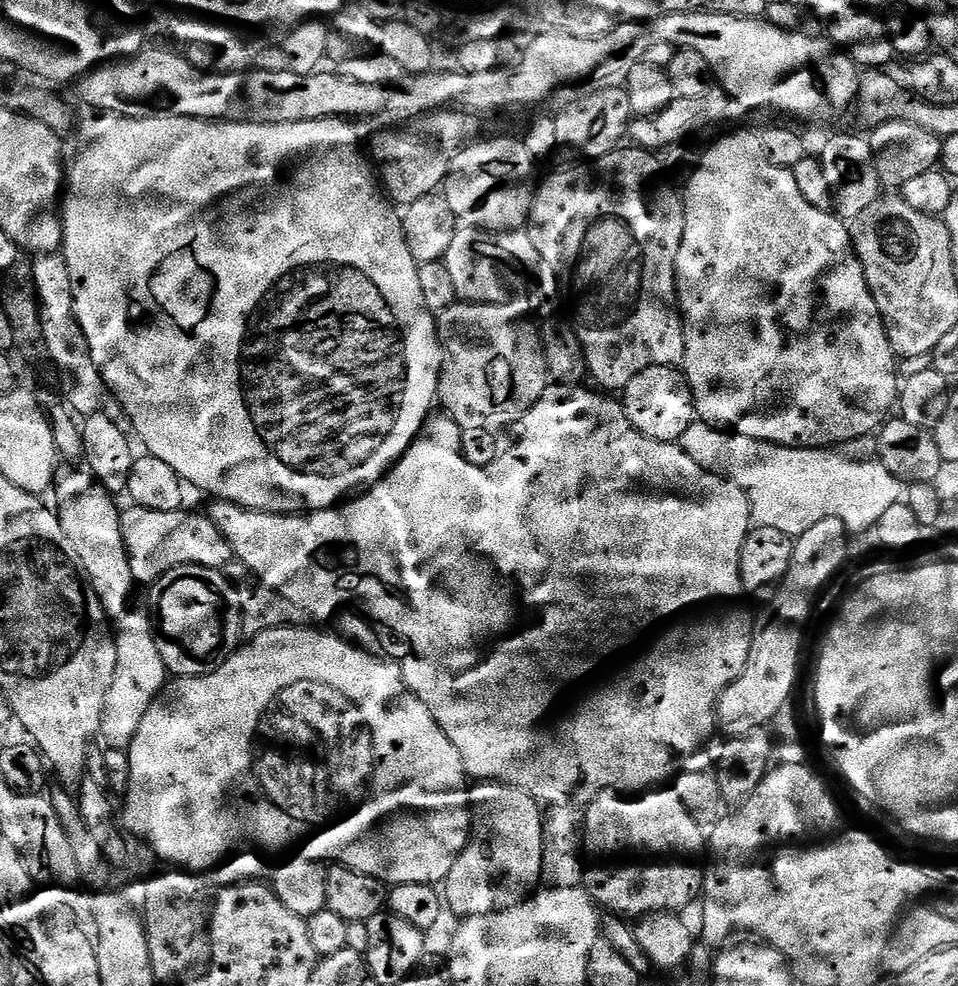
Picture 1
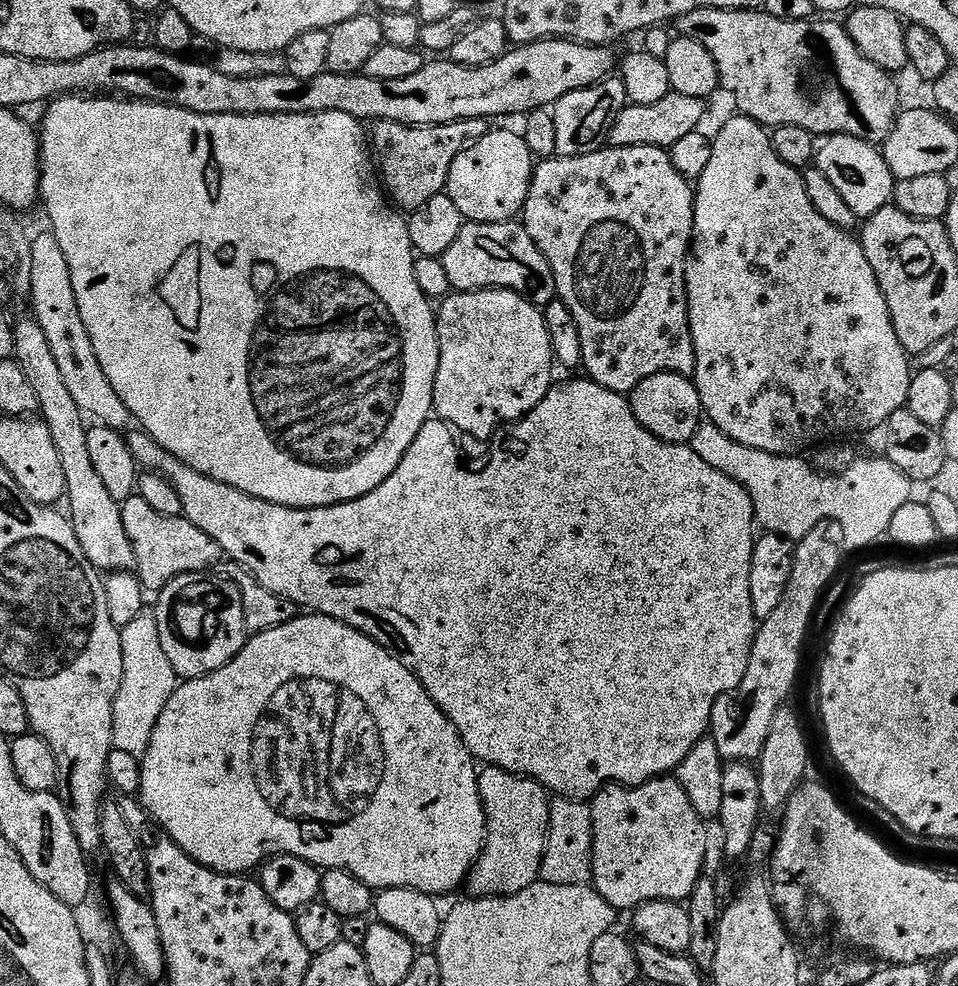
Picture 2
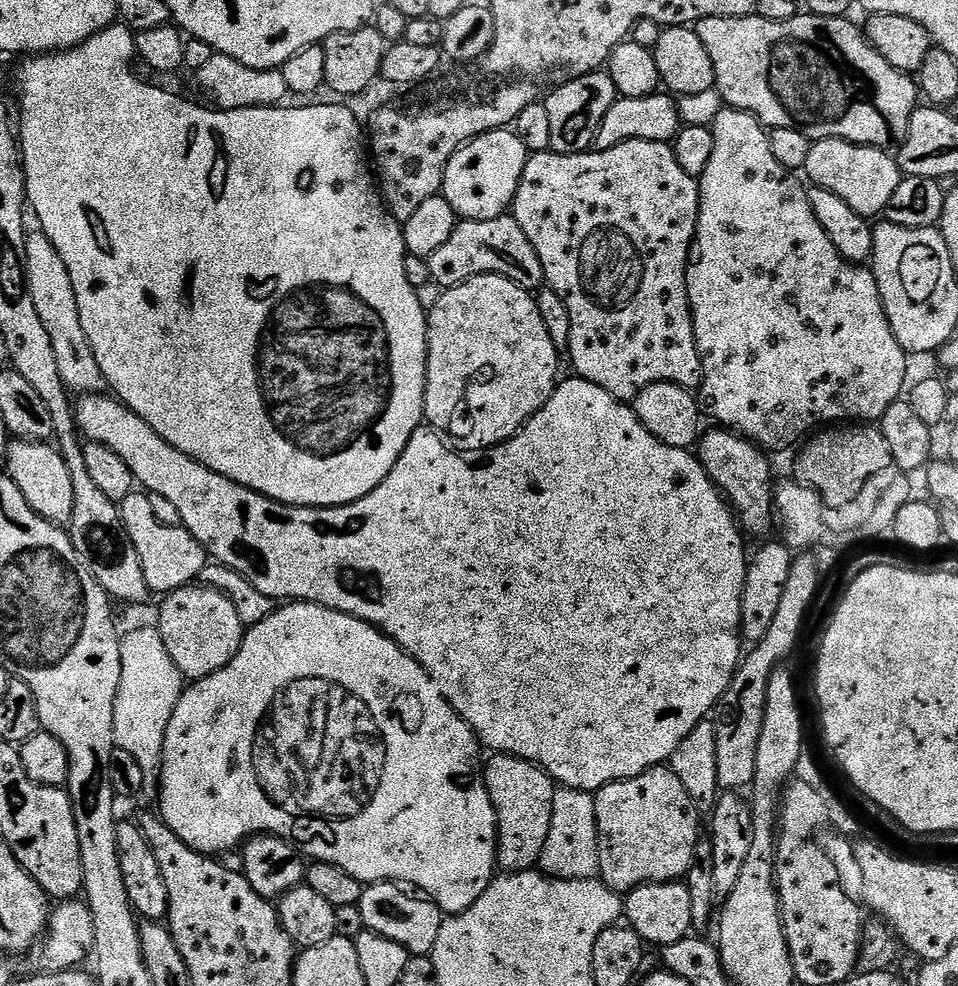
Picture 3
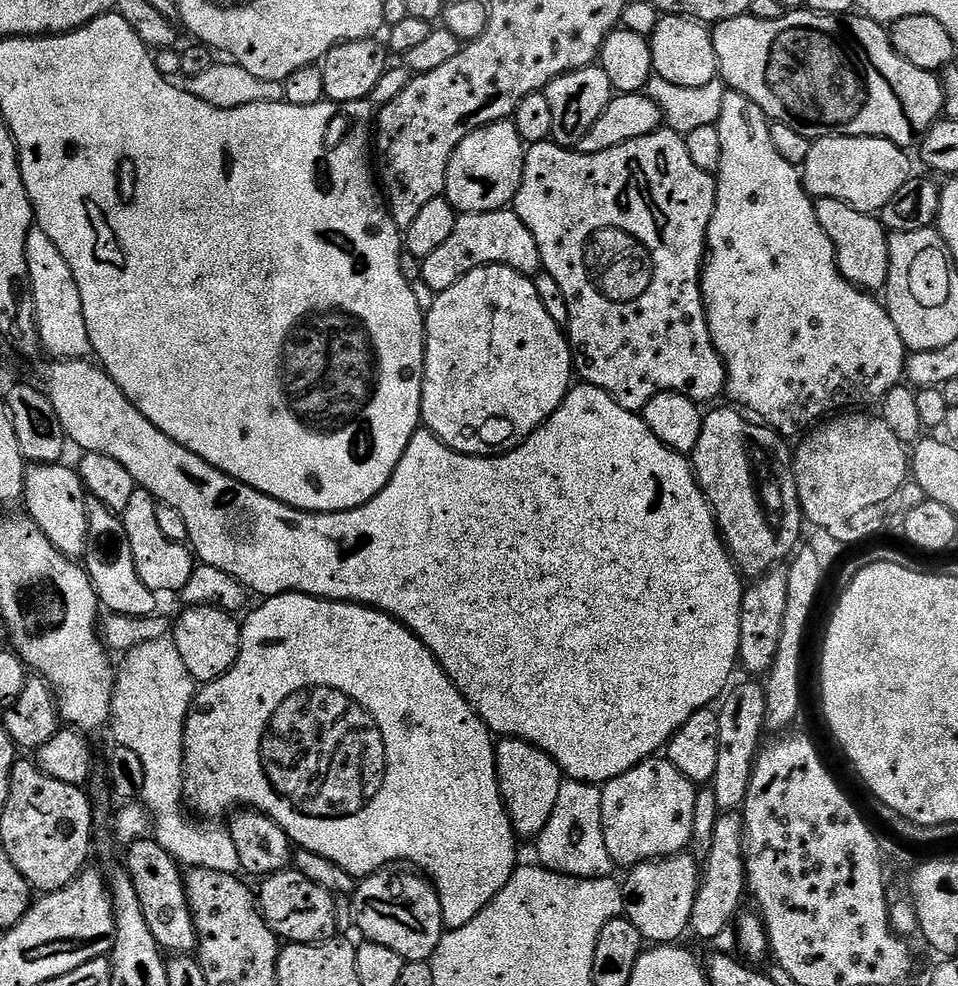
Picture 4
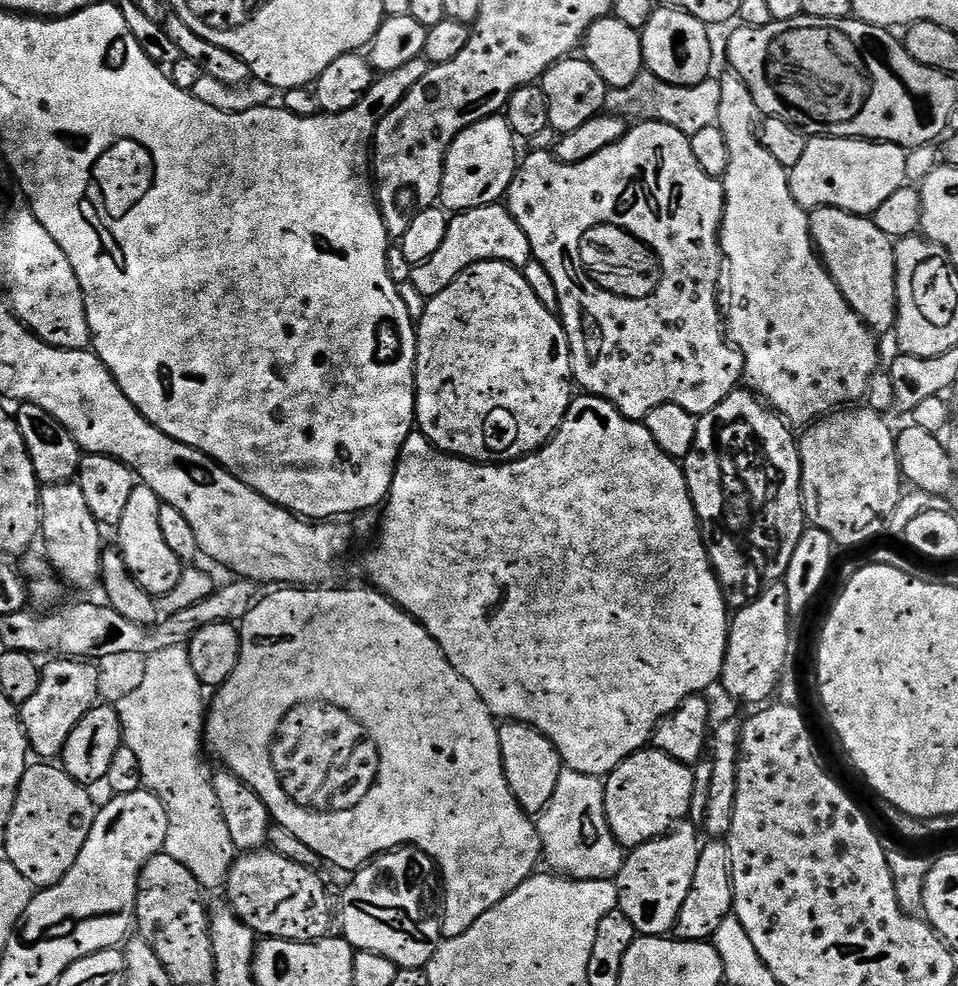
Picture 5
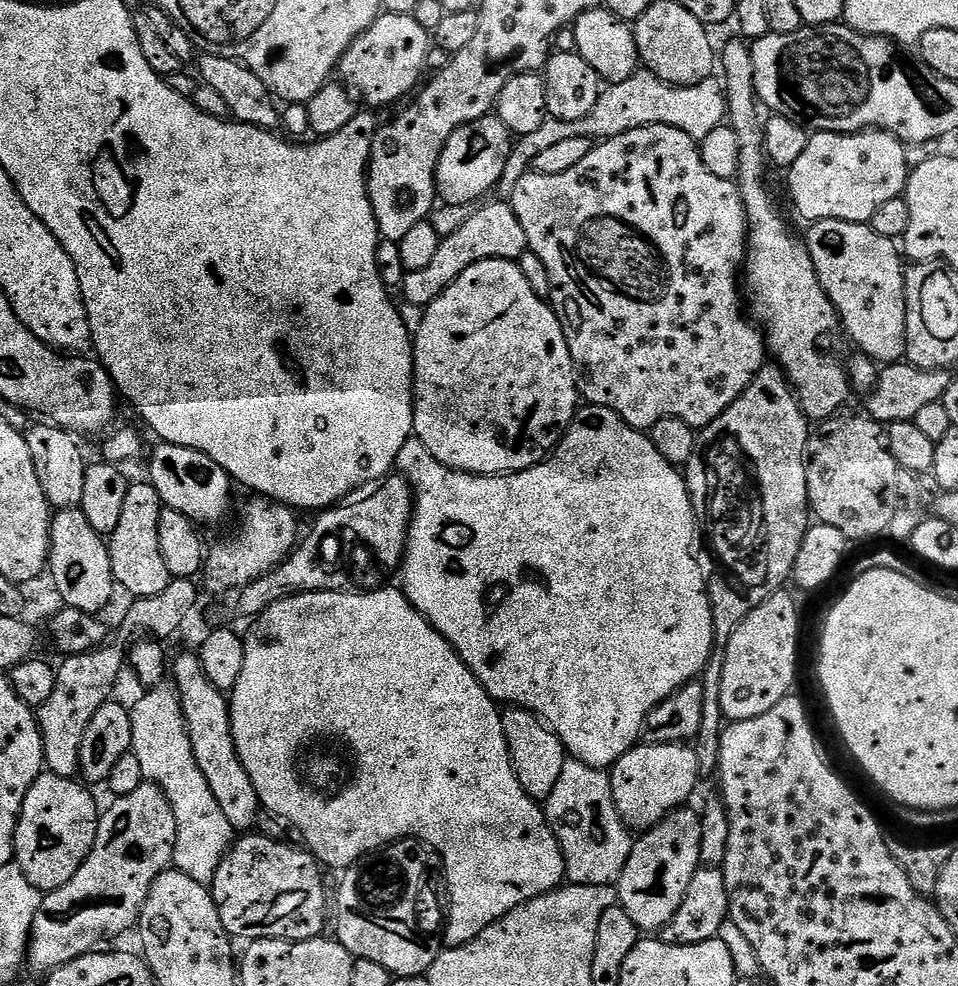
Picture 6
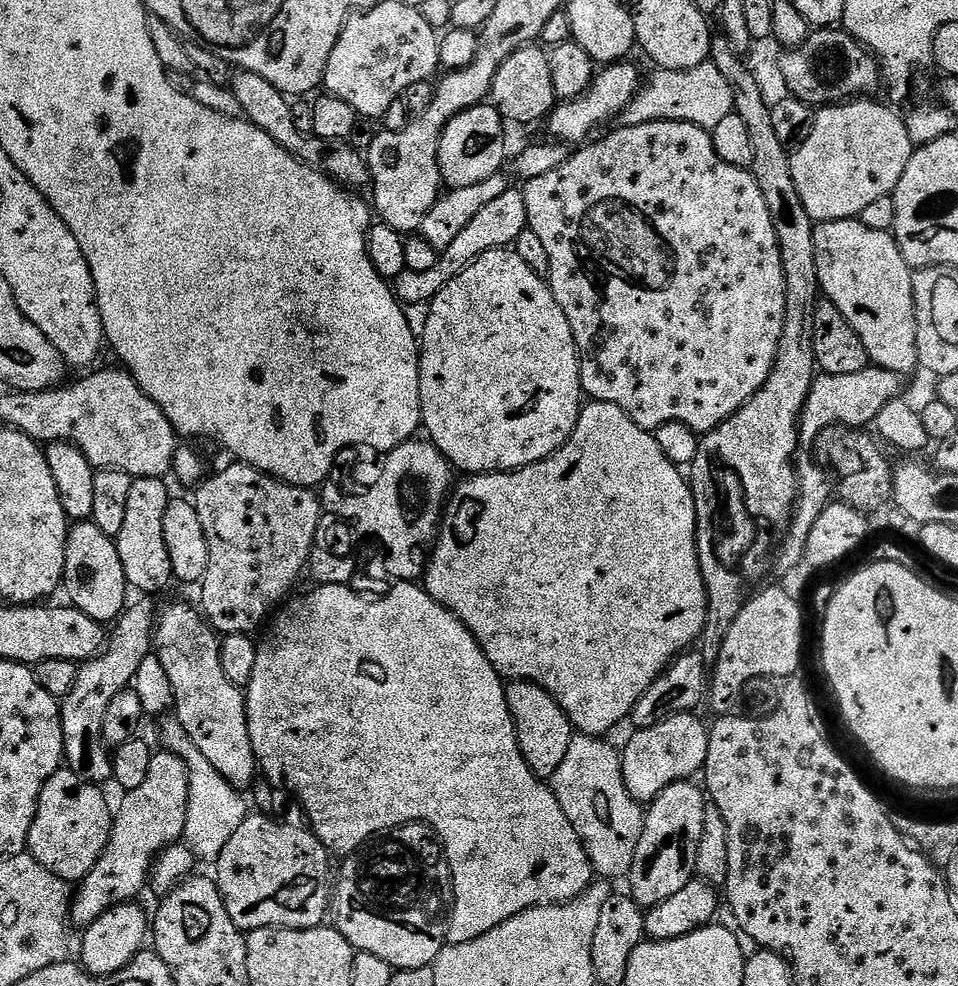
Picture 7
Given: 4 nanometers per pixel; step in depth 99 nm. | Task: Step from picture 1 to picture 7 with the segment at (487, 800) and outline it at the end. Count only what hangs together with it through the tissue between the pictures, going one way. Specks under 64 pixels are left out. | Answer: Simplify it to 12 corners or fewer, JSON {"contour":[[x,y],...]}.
{"contour":[[511,681],[504,693],[520,753],[551,781],[574,735],[545,688]]}

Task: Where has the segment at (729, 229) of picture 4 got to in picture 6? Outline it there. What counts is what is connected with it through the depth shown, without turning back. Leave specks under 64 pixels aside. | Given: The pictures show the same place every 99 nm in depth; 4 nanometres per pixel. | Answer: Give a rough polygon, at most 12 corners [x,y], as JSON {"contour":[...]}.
{"contour":[[749,41],[718,52],[748,215],[746,284],[812,422],[850,372],[820,349],[842,321],[764,181]]}

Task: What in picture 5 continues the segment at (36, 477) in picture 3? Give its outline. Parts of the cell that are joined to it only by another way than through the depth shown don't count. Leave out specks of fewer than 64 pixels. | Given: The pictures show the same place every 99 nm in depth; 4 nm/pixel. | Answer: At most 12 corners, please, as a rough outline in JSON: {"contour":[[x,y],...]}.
{"contour":[[79,483],[41,487],[46,559],[65,585],[100,584],[102,526]]}

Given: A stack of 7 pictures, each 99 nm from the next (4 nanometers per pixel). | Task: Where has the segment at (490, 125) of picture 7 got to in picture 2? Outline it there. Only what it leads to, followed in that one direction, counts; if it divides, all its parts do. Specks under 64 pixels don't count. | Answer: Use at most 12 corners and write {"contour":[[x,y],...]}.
{"contour":[[490,130],[450,166],[446,194],[473,224],[523,213],[534,157]]}

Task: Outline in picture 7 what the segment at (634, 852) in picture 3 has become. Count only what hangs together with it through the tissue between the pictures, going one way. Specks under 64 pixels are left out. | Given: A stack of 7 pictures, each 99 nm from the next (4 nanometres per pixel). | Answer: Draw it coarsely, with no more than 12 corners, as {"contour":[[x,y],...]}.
{"contour":[[690,712],[633,731],[620,757],[651,802],[703,773],[710,728]]}

